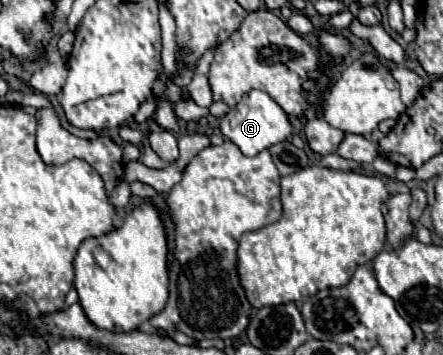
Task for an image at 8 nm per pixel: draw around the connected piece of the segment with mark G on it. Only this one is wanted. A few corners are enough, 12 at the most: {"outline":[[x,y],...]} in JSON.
{"outline":[[250,90],[222,120],[244,156],[290,138],[286,112]]}

